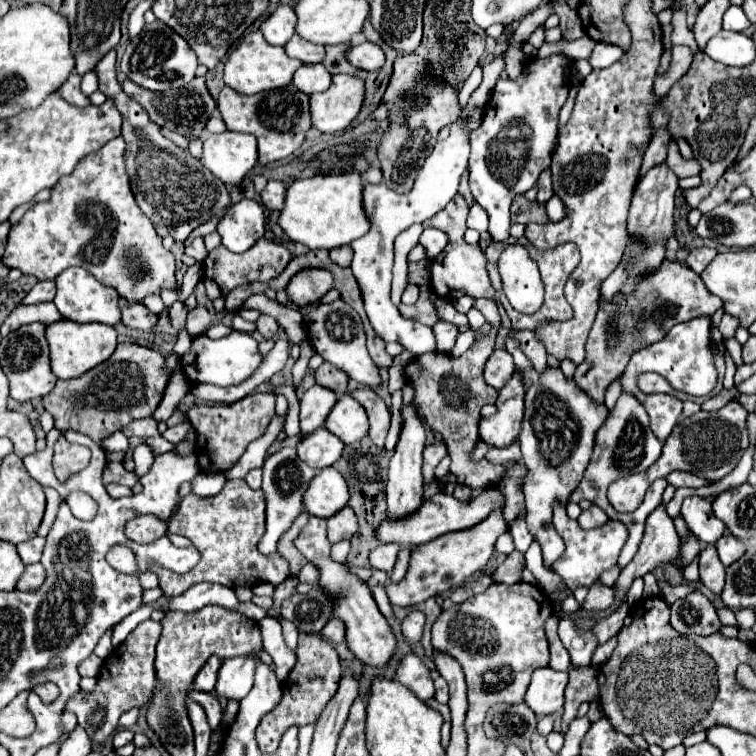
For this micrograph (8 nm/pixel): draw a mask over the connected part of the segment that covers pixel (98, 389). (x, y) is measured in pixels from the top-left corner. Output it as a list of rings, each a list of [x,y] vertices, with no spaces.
[[[119,343],[115,353],[89,373],[69,381],[57,379],[55,389],[43,397],[43,407],[53,415],[55,429],[77,431],[101,443],[131,421],[151,417],[163,399],[169,375],[161,353],[135,343]]]

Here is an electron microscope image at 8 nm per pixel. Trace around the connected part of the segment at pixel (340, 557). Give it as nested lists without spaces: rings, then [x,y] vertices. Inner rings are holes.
[[[339,541],[331,547],[331,557],[339,563],[345,563],[347,555],[349,555],[349,541]]]

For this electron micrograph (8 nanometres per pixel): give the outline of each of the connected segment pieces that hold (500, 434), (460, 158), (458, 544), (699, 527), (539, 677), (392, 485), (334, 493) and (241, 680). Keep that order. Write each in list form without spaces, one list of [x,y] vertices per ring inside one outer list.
[[[515,373],[509,383],[499,391],[497,407],[499,411],[493,417],[481,417],[479,421],[479,439],[489,447],[509,447],[517,441],[523,419],[523,397],[525,387],[521,375]]]
[[[497,55],[489,65],[483,67],[483,83],[479,85],[479,89],[471,95],[467,107],[461,111],[459,119],[451,125],[451,135],[445,141],[439,141],[435,145],[435,149],[431,151],[431,155],[427,157],[425,165],[421,167],[421,173],[415,179],[415,185],[409,193],[405,195],[395,195],[395,191],[391,191],[387,185],[365,185],[365,211],[367,217],[371,221],[371,229],[365,237],[357,239],[351,243],[355,257],[351,263],[351,271],[359,283],[361,289],[361,297],[365,301],[365,311],[367,317],[375,329],[375,333],[383,339],[383,341],[397,341],[401,343],[407,351],[413,353],[413,357],[419,357],[423,353],[431,353],[435,351],[435,337],[431,327],[421,325],[419,321],[413,319],[405,319],[399,309],[391,303],[391,267],[393,267],[393,241],[395,237],[405,231],[407,227],[415,225],[415,223],[423,223],[425,219],[433,217],[435,213],[439,213],[457,193],[459,187],[459,179],[463,175],[463,171],[467,169],[467,159],[469,159],[469,133],[465,129],[461,129],[461,123],[469,117],[469,111],[473,107],[483,107],[489,99],[489,93],[493,91],[499,73],[505,69],[505,55]]]
[[[493,511],[477,527],[463,529],[463,531],[449,533],[449,535],[441,535],[441,537],[425,543],[425,545],[413,547],[411,559],[409,559],[409,571],[407,571],[405,579],[401,583],[391,583],[387,587],[387,595],[389,595],[391,605],[413,607],[413,605],[427,601],[429,597],[433,597],[437,593],[461,587],[471,575],[485,569],[489,557],[495,551],[497,537],[503,535],[505,531],[507,531],[507,523],[503,519],[503,513]]]
[[[687,497],[681,507],[681,515],[687,521],[691,533],[699,537],[703,543],[717,543],[717,539],[725,531],[725,523],[713,515],[711,501],[703,497]]]
[[[539,667],[531,675],[525,703],[541,717],[557,713],[563,707],[563,691],[567,685],[567,671],[555,671],[551,667]]]
[[[409,403],[401,409],[403,413],[403,431],[399,437],[399,443],[395,447],[395,453],[389,463],[389,481],[387,481],[387,517],[389,519],[401,519],[413,515],[421,503],[423,503],[423,477],[421,477],[421,453],[425,447],[425,427],[423,421],[417,415],[417,409]]]
[[[335,467],[319,471],[305,493],[305,509],[315,517],[329,519],[349,503],[349,489]]]
[[[251,655],[225,659],[219,669],[215,693],[223,699],[241,701],[251,691],[253,673],[255,673],[255,659]]]

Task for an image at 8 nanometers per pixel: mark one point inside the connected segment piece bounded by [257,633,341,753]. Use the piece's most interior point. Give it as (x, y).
(315, 678)

